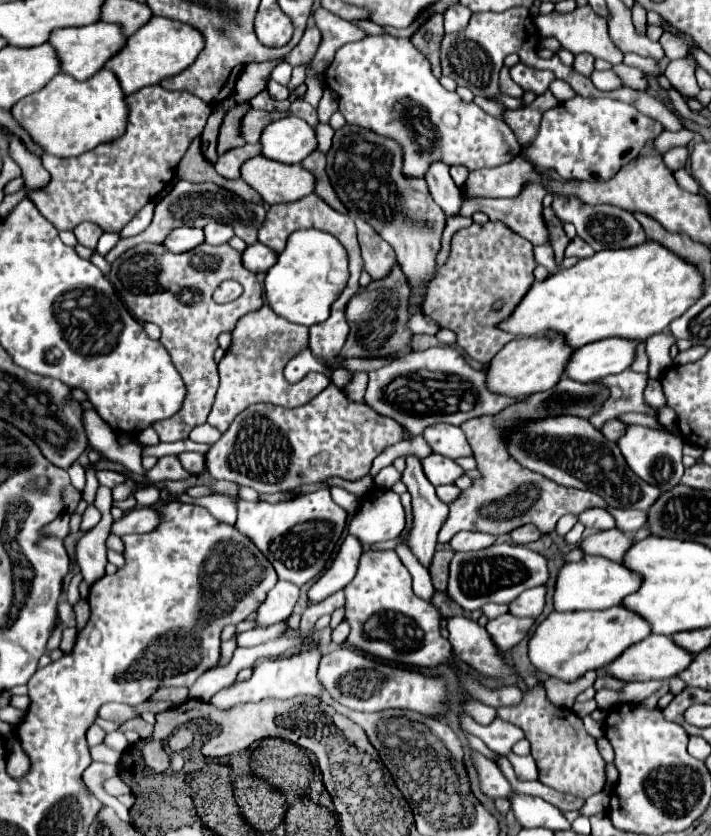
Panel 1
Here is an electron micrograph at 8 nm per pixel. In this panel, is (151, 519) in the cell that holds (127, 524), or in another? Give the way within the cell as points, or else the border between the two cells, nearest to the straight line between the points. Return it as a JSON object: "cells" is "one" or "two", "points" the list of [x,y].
{"cells":"one","points":[[144,515]]}

